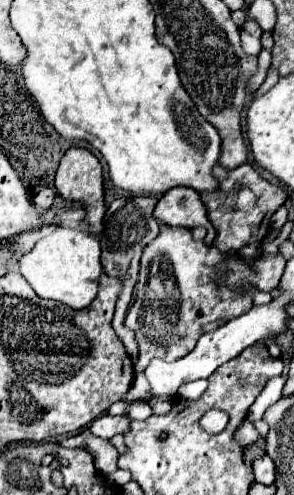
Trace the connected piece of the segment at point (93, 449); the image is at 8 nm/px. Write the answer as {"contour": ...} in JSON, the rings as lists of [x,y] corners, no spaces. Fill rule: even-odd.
{"contour":[[[83,430],[75,436],[63,438],[59,444],[67,446],[67,448],[77,448],[79,446],[79,448],[85,448],[87,452],[91,452],[91,456],[95,460],[95,468],[101,474],[111,474],[111,472],[117,470],[117,460],[119,460],[117,448],[109,440],[93,436],[89,430]]]}

